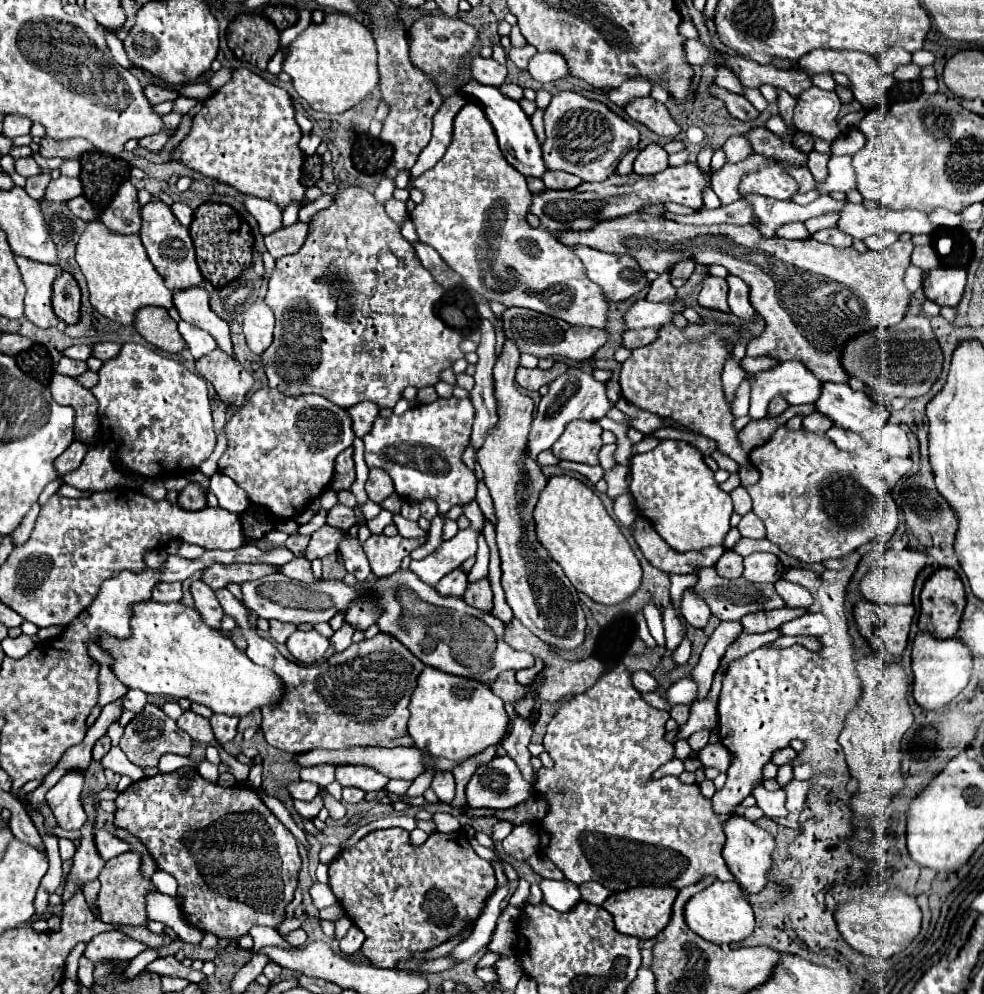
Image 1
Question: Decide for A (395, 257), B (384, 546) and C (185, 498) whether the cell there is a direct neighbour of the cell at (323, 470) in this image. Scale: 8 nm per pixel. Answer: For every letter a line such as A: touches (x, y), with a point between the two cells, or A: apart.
A: touches (308, 393)
B: apart
C: apart

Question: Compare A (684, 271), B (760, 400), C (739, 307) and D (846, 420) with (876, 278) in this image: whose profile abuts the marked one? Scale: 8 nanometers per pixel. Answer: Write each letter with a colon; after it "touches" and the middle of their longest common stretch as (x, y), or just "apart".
A: touches (685, 258)
B: touches (805, 366)
C: touches (748, 292)
D: touches (835, 382)

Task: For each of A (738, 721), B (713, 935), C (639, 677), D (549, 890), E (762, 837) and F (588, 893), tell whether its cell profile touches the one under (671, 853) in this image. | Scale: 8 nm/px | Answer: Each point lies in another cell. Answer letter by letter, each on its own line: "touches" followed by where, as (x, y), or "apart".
A: touches (714, 812)
B: touches (725, 881)
C: touches (633, 685)
D: touches (572, 882)
E: touches (721, 853)
F: touches (598, 883)

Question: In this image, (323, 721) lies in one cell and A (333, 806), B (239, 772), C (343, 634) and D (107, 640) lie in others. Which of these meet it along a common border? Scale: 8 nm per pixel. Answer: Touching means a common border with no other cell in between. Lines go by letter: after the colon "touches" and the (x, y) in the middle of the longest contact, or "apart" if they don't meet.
A: apart
B: apart
C: touches (345, 649)
D: touches (274, 673)

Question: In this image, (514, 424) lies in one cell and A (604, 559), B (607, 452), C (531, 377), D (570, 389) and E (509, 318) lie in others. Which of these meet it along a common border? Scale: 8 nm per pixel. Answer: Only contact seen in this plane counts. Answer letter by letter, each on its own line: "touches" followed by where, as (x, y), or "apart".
A: touches (543, 545)
B: apart
C: touches (514, 376)
D: touches (526, 438)
E: touches (515, 343)

